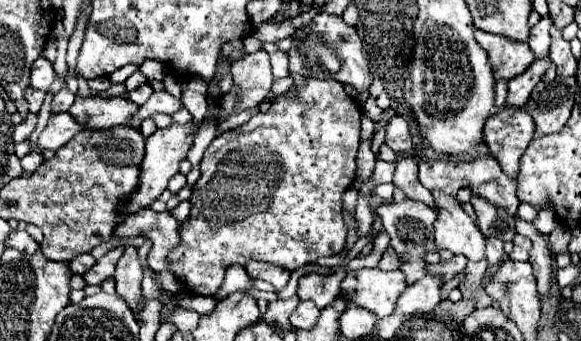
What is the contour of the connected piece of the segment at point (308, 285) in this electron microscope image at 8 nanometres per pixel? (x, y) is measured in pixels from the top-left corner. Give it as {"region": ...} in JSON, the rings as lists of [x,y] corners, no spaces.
{"region":[[[338,271],[330,277],[322,277],[318,273],[308,273],[298,281],[298,297],[302,301],[314,301],[316,307],[328,307],[340,295],[340,283],[344,279],[344,271]]]}

